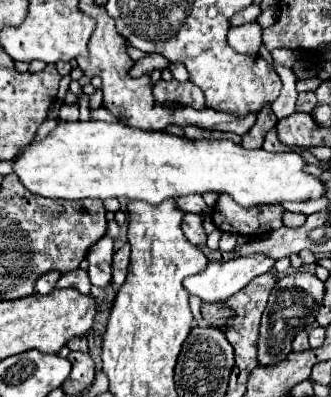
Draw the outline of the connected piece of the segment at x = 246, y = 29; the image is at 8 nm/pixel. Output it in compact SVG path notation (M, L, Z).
M257 21L253 23L245 23L239 27L231 27L229 29L229 45L237 51L237 53L245 53L245 55L257 55L259 47L263 45L261 41L261 25Z

